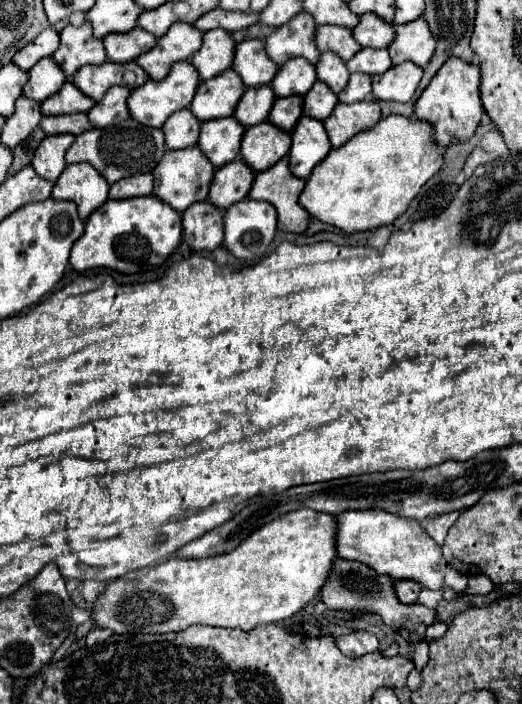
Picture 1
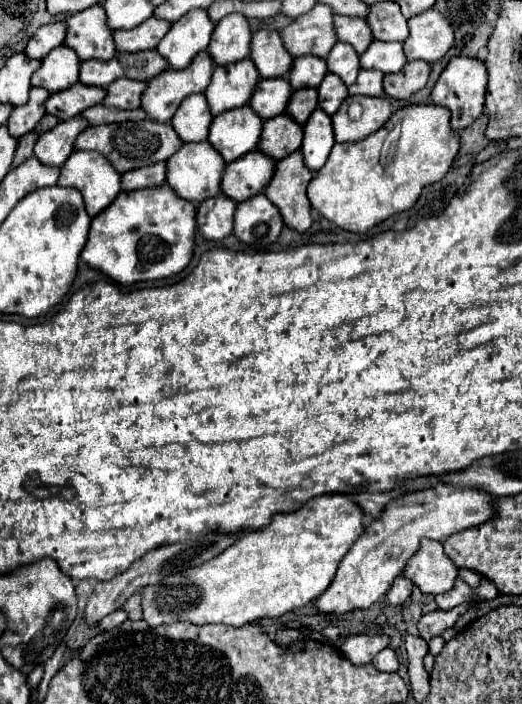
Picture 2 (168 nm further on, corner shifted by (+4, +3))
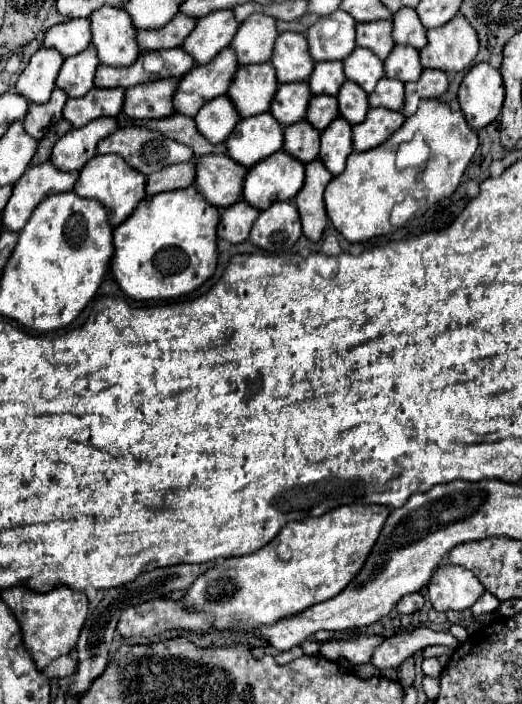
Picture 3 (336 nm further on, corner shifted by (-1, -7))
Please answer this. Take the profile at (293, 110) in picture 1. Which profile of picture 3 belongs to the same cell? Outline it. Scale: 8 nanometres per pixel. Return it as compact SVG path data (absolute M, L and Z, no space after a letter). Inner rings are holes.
M331 95L311 97L305 119L307 119L317 131L323 131L335 117L339 117L339 109L337 109L337 99L335 99L335 97L331 97Z

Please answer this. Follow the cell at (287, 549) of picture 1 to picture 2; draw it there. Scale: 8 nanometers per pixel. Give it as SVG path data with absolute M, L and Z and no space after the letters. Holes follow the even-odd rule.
M350 495L314 497L310 505L304 505L294 513L278 513L278 517L274 517L272 525L268 525L266 529L244 533L218 557L184 573L174 573L158 585L146 587L146 591L142 591L144 621L152 627L176 621L190 621L194 625L224 623L242 627L262 617L280 617L292 609L304 607L318 595L322 595L322 591L332 583L338 563L362 535L364 525L364 511Z

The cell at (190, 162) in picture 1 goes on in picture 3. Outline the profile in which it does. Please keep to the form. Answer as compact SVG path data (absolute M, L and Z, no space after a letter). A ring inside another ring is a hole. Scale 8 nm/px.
M203 155L197 159L195 187L197 191L219 209L233 205L241 197L243 177L247 169L233 163L227 155Z

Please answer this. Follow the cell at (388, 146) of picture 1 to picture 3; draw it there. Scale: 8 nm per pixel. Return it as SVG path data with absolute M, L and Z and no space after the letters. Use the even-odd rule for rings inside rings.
M421 99L419 109L413 117L405 119L405 123L375 149L367 153L353 151L347 157L347 165L341 175L333 177L325 191L325 207L333 227L351 243L367 241L379 235L391 233L395 227L389 223L389 215L395 203L403 201L409 193L415 199L425 199L429 205L449 197L459 181L463 171L467 169L473 153L477 149L477 133L465 123L461 111L451 111L449 105L437 99ZM421 125L429 125L429 147L431 157L419 169L407 169L403 173L395 171L395 151L399 143L409 141Z

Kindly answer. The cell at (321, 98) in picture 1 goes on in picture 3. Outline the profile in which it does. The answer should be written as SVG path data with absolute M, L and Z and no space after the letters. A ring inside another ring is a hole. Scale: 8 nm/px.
M345 81L343 87L339 89L337 103L339 103L341 117L347 119L351 125L361 123L367 115L367 109L369 109L367 93L357 83L351 83L351 81Z

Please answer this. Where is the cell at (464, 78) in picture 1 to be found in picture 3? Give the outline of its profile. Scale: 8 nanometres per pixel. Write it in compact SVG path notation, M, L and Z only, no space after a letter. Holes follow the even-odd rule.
M489 63L473 65L461 81L457 101L471 129L493 123L503 105L503 81L499 69Z

